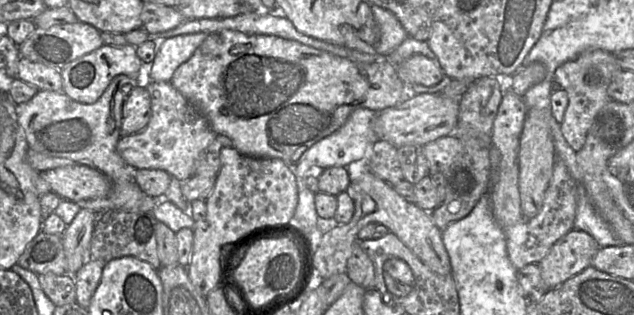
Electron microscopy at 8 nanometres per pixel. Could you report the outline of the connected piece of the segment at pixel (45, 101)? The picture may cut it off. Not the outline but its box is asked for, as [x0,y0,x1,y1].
[16,75,137,195]

